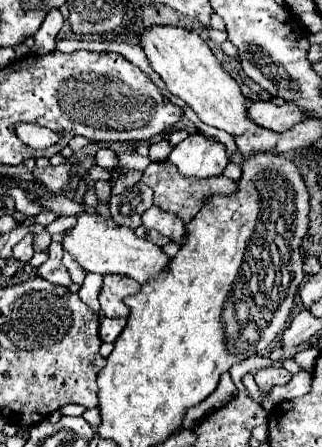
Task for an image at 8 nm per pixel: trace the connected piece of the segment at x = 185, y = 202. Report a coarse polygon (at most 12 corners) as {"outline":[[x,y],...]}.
{"outline":[[170,161],[150,163],[140,179],[154,205],[188,223],[212,195],[238,183],[220,175],[188,179]]}

